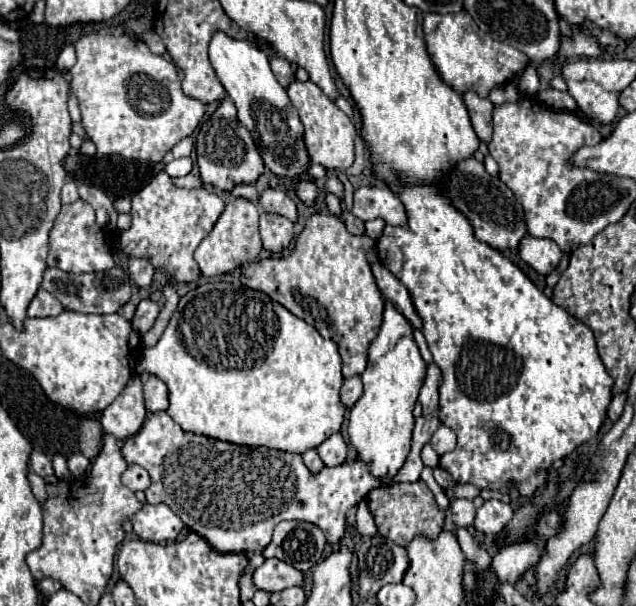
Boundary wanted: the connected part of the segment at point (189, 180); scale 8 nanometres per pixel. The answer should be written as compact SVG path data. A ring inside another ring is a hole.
M187 175L179 178L171 178L171 180L177 187L195 188L200 187L203 184L200 177L192 175Z

